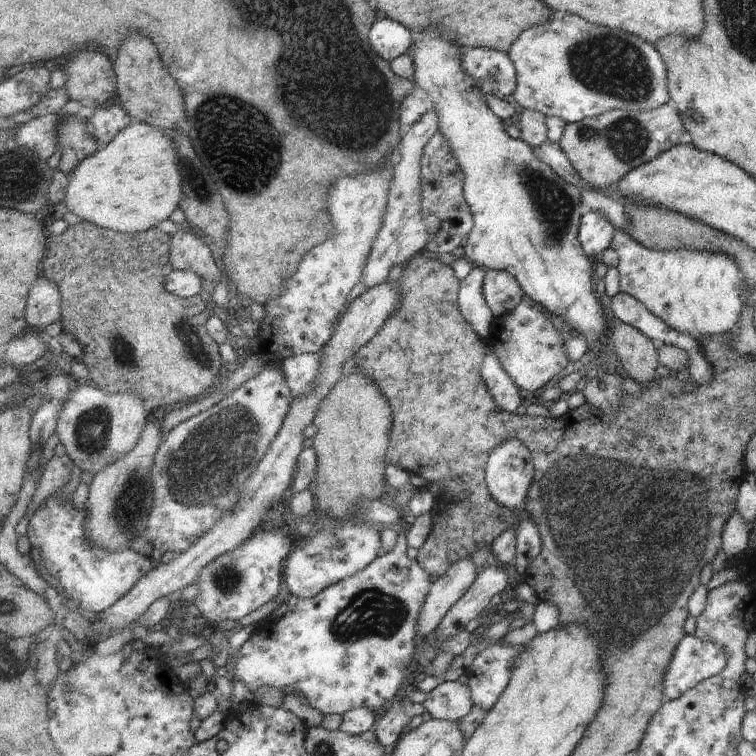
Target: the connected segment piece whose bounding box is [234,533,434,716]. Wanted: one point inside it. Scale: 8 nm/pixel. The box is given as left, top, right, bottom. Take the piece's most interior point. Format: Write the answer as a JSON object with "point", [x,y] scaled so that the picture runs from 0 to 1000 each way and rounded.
{"point":[464,854]}

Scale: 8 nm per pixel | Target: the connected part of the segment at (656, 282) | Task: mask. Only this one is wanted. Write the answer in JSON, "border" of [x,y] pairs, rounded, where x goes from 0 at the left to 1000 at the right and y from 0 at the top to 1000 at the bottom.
{"border":[[[827,306],[811,310],[808,329],[817,339],[813,354],[819,362],[819,385],[836,390],[851,402],[856,413],[873,421],[885,434],[911,443],[919,452],[927,446],[964,443],[974,434],[985,385],[980,360],[962,337],[909,329],[861,331],[840,320]]]}

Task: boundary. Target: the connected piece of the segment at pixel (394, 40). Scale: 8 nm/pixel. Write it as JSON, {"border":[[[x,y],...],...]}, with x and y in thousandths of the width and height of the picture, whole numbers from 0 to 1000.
{"border":[[[504,26],[499,34],[493,33],[489,40],[489,56],[492,62],[512,82],[541,71],[545,52],[545,40],[522,26]]]}

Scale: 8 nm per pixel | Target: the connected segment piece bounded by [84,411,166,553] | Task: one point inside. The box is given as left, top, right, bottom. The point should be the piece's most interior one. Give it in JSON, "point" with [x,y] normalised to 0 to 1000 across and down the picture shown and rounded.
{"point":[160,659]}

